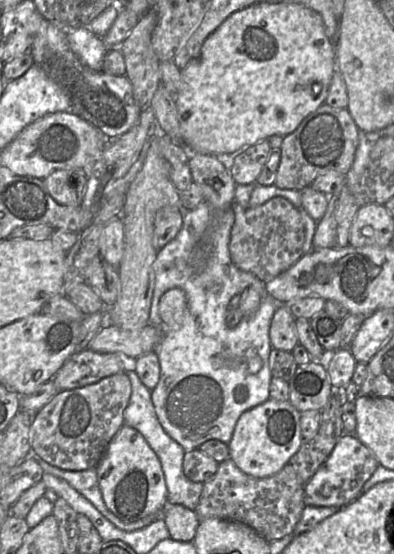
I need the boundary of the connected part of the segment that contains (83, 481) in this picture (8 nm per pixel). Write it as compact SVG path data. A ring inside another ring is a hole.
M39 457L37 458L44 473L49 473L65 480L71 487L89 500L106 519L121 530L128 532L136 531L148 526L158 518L164 519L165 509L160 513L146 516L136 521L122 521L105 503L103 494L99 487L97 466L83 471L68 471L52 466Z

